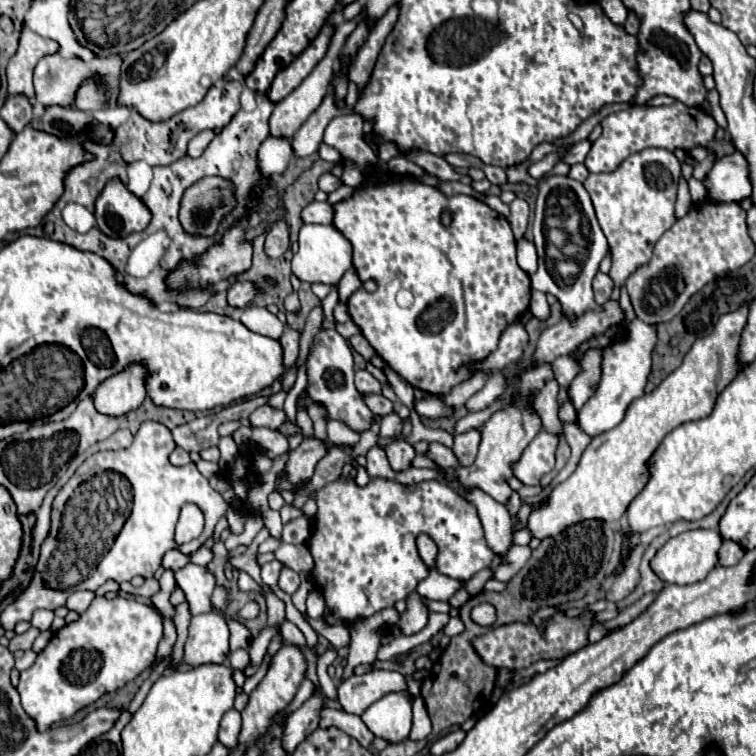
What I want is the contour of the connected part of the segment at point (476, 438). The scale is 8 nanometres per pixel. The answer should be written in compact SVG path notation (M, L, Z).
M466 431L454 437L454 455L460 459L464 467L472 465L476 459L476 451L480 447L480 431Z

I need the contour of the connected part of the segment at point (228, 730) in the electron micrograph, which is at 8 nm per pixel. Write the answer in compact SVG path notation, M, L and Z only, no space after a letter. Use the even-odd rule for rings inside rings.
M230 709L224 717L222 717L222 723L220 723L220 733L218 733L218 741L222 745L226 745L228 749L236 747L236 739L238 739L238 733L240 733L240 713L236 709Z

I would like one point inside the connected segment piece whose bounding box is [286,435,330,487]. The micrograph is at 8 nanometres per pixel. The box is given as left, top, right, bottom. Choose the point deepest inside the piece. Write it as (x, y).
(300, 466)

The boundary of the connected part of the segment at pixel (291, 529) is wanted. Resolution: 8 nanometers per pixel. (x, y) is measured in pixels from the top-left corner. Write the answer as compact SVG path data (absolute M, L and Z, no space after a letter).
M300 517L300 519L294 519L288 525L284 525L282 541L284 543L292 543L292 545L300 545L300 543L304 543L308 539L308 535L310 535L308 519Z

